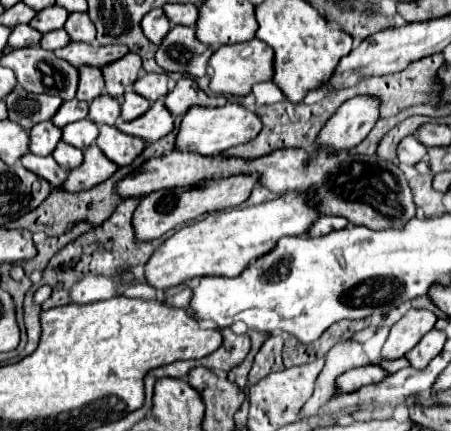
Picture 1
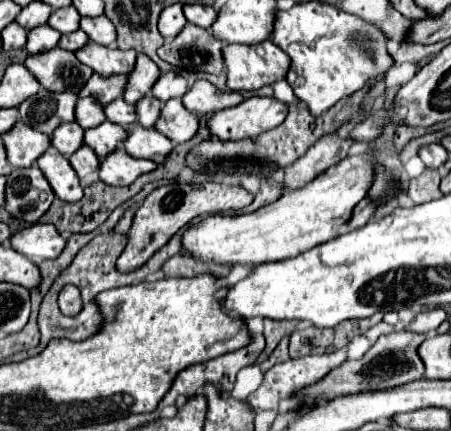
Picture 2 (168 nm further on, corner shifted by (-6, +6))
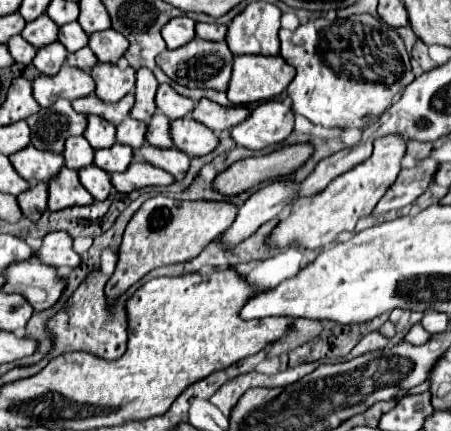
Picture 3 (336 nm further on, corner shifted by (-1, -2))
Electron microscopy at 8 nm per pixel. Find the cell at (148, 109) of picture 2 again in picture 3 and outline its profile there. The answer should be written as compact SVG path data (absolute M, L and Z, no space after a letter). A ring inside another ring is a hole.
M157 112L157 116L153 116L153 120L149 122L147 142L157 148L171 148L173 146L171 120L163 112Z

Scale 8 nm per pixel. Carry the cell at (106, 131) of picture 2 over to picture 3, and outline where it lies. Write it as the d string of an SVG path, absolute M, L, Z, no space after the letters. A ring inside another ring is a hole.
M113 144L113 148L95 152L95 166L113 174L125 172L133 160L133 148L125 148L123 144Z

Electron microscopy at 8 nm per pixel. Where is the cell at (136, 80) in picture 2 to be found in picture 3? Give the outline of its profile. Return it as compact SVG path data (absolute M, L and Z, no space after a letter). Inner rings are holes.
M141 68L137 70L137 84L135 84L135 106L131 112L131 118L135 120L151 120L151 116L155 114L157 106L155 106L155 92L157 92L157 80L155 76L147 70Z

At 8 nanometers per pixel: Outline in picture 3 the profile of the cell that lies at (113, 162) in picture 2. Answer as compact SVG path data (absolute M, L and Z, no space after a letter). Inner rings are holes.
M135 158L133 164L125 172L111 174L111 180L117 192L121 194L129 194L145 186L169 186L175 182L175 178L169 172L151 166L141 158Z

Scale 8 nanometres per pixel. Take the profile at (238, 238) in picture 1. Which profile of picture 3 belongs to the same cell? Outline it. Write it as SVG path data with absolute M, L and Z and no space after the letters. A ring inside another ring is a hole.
M389 134L375 140L373 154L351 168L349 172L337 176L323 192L309 200L297 200L291 208L289 218L281 220L281 224L273 230L269 242L275 248L289 248L289 246L303 246L309 250L323 248L331 244L341 232L353 232L359 218L369 216L377 202L385 196L389 186L397 180L401 172L401 158L407 150L407 138L401 134Z

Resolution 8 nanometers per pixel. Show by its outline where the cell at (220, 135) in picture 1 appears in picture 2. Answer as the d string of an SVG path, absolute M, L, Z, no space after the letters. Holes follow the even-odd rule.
M252 96L240 102L238 106L224 108L214 112L206 126L212 138L218 140L242 140L254 138L260 132L266 132L286 118L286 104L274 98Z

